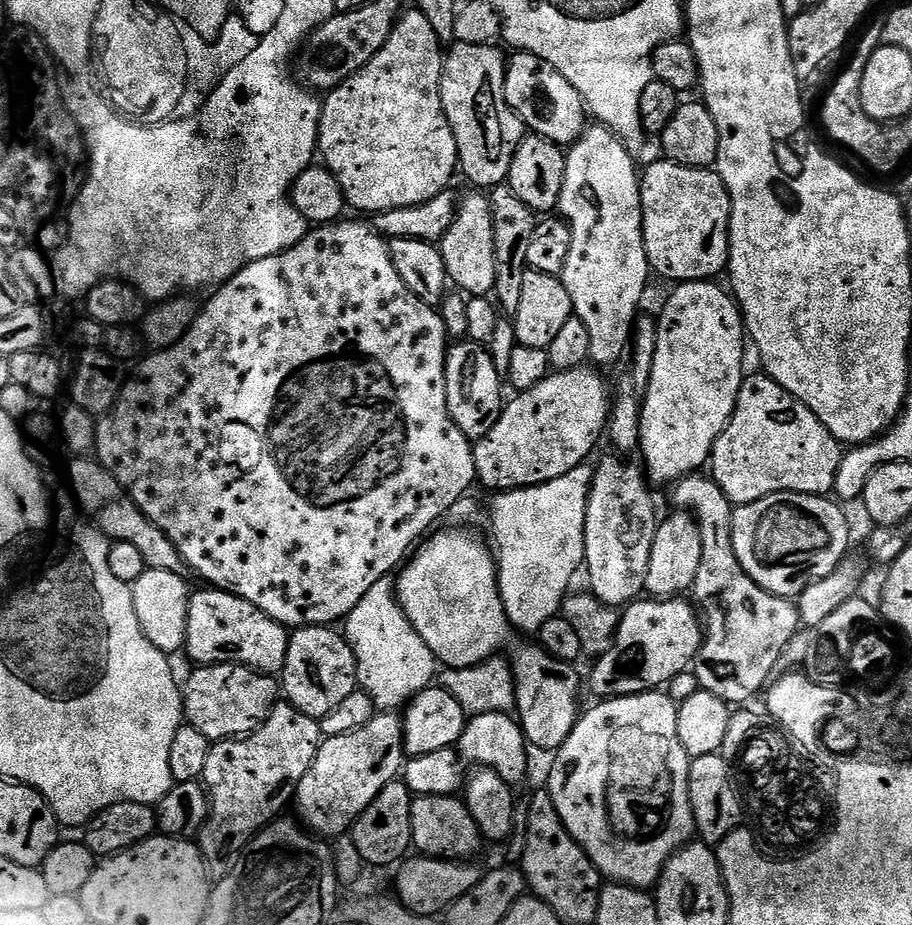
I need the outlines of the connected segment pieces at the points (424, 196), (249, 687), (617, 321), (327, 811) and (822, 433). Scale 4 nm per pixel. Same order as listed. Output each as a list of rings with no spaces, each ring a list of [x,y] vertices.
[[[411,11],[397,19],[382,50],[378,50],[362,70],[331,89],[325,95],[328,97],[322,100],[318,141],[324,155],[322,164],[331,170],[334,178],[338,178],[349,209],[379,214],[430,202],[430,198],[445,192],[451,185],[448,183],[452,175],[458,172],[454,130],[446,118],[440,97],[445,53],[426,14]]]
[[[225,662],[223,664],[206,664],[193,667],[192,677],[188,680],[188,688],[183,689],[182,695],[188,712],[195,723],[201,725],[209,737],[235,738],[241,734],[256,731],[263,724],[264,719],[272,713],[282,696],[282,688],[275,675],[265,674],[263,671],[249,668],[247,664]]]
[[[596,122],[592,125],[585,127],[584,133],[580,135],[579,138],[571,144],[571,146],[567,149],[566,155],[564,157],[564,161],[566,162],[566,174],[564,175],[564,181],[562,182],[562,194],[560,195],[560,203],[558,205],[558,212],[563,219],[567,220],[568,225],[570,226],[570,230],[572,231],[572,241],[570,242],[570,258],[566,258],[566,266],[564,267],[562,273],[562,279],[564,285],[566,286],[566,290],[570,294],[570,298],[572,299],[572,311],[574,315],[579,318],[582,322],[586,322],[586,330],[590,330],[590,360],[593,365],[601,366],[600,364],[616,364],[619,362],[620,359],[625,359],[626,353],[629,351],[630,348],[630,341],[632,338],[632,329],[636,323],[636,317],[638,313],[641,311],[640,303],[644,300],[644,291],[648,288],[648,276],[650,277],[650,269],[648,266],[648,255],[646,254],[646,246],[644,245],[644,223],[642,222],[642,202],[640,201],[640,182],[641,177],[638,175],[638,168],[636,172],[636,164],[634,161],[633,153],[628,151],[626,145],[624,145],[623,140],[620,139],[616,133],[611,132],[609,128],[604,127],[603,124]]]
[[[377,714],[370,723],[358,730],[350,730],[350,734],[329,736],[323,741],[302,782],[296,785],[295,803],[310,816],[311,822],[318,828],[329,828],[332,832],[344,832],[359,821],[361,814],[378,798],[378,794],[386,785],[393,783],[401,775],[406,764],[404,747],[404,722],[396,714]]]
[[[766,374],[759,375],[745,375],[734,414],[725,426],[724,433],[717,438],[712,451],[712,479],[733,506],[758,502],[775,492],[805,492],[811,496],[828,496],[836,486],[842,455],[840,441],[834,438],[834,434],[830,434],[830,430],[826,430],[826,426],[822,426],[819,418],[801,400],[791,396]]]

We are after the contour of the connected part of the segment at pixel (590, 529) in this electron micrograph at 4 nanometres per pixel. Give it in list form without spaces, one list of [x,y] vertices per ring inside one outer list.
[[[611,454],[592,473],[592,489],[588,492],[586,530],[584,531],[584,564],[588,568],[590,591],[610,608],[623,609],[633,600],[641,599],[646,592],[646,574],[650,570],[650,546],[658,523],[653,489],[646,479],[646,472],[639,463],[627,464],[627,459]]]

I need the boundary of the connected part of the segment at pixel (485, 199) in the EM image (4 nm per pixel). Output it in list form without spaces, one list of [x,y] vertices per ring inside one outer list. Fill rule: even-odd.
[[[468,190],[458,200],[456,216],[450,230],[438,241],[438,247],[446,262],[448,279],[469,297],[488,296],[495,293],[498,278],[498,262],[494,254],[494,218],[491,199],[483,191]]]

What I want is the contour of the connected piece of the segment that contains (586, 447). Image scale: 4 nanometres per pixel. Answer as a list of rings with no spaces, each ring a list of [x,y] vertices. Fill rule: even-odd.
[[[592,366],[575,368],[574,370],[566,370],[565,372],[553,371],[542,382],[538,382],[538,386],[526,388],[515,393],[516,397],[509,399],[504,405],[504,413],[498,418],[498,422],[494,422],[494,430],[490,430],[490,434],[486,434],[481,440],[475,441],[474,451],[476,454],[476,478],[477,481],[491,490],[507,490],[509,488],[529,488],[530,486],[538,486],[550,482],[554,478],[562,478],[566,474],[570,474],[570,470],[581,467],[585,463],[584,460],[596,448],[600,436],[605,435],[610,419],[610,392],[608,396],[608,384],[596,372],[597,369]]]

